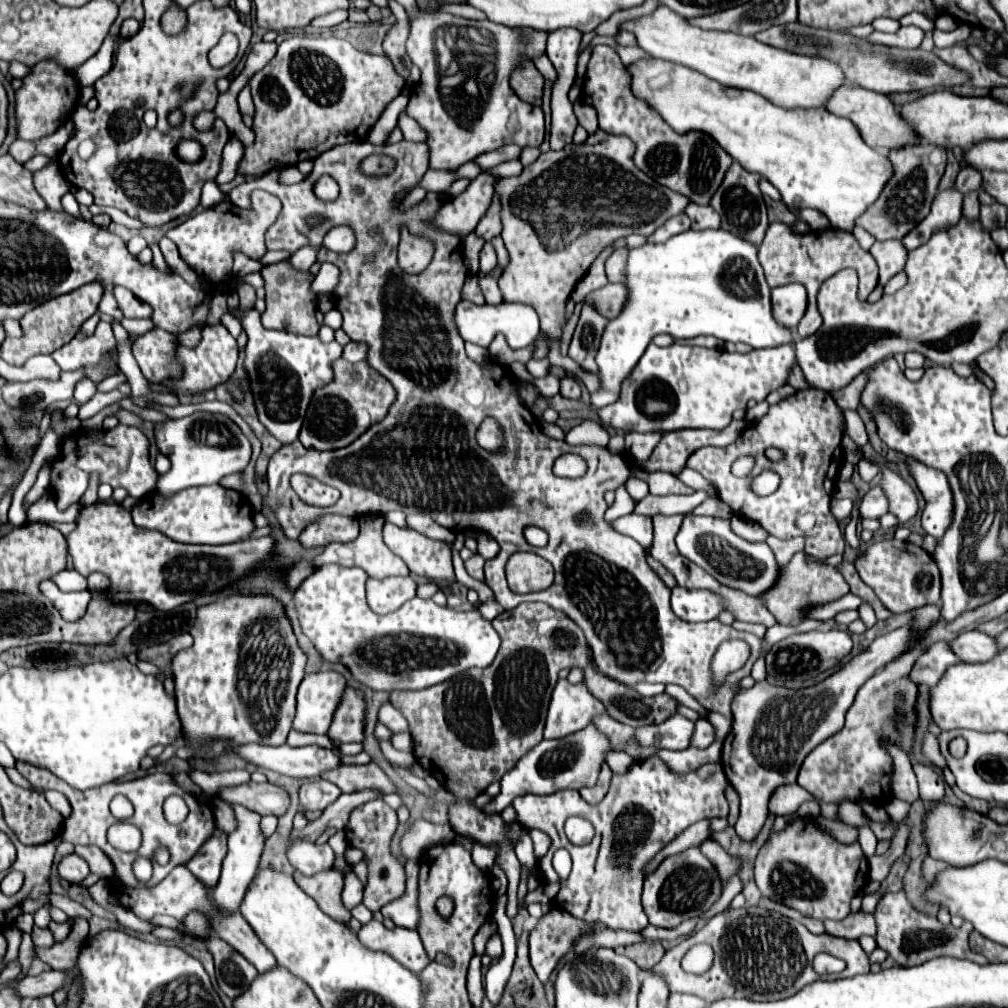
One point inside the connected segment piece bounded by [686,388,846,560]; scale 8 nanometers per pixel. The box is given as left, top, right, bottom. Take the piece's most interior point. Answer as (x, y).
(808, 426)

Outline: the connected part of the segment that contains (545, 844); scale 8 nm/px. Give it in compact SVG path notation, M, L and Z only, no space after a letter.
M528 830L528 836L534 842L534 854L536 854L536 858L542 858L548 852L548 848L550 848L550 838L544 832L540 832L540 830Z

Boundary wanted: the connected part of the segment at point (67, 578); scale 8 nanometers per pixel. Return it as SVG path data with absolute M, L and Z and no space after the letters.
M62 570L58 574L54 574L50 578L56 586L60 586L62 590L66 592L72 592L72 590L86 590L88 588L88 582L84 576L78 576L74 570Z

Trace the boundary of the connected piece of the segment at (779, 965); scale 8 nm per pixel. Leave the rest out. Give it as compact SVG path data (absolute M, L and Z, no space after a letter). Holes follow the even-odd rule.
M744 906L738 910L724 910L716 914L700 932L668 950L650 972L662 976L670 992L694 994L706 1000L708 1004L726 996L746 1000L782 1000L794 996L806 984L818 980L818 974L814 974L812 970L812 958L822 950L846 962L846 970L840 974L840 978L852 978L856 974L870 972L868 956L860 948L858 940L844 940L830 934L814 936L802 922L790 920L788 916L782 916L774 910L760 906ZM698 942L708 942L714 948L714 966L702 976L686 974L680 968L682 956L688 952L688 948Z

